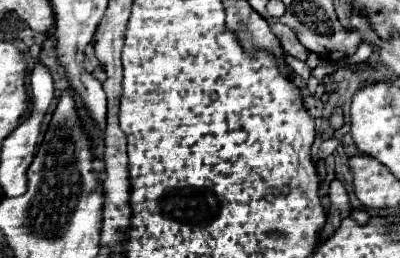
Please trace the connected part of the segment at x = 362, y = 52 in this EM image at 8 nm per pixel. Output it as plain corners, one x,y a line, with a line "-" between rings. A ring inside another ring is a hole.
360,43
358,49
356,49
356,53
350,57
350,63
352,63
352,65
364,63
364,61
370,57
370,53
372,53
372,47
370,47
368,43

